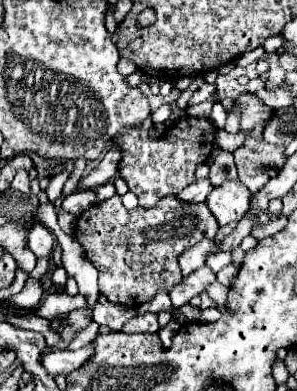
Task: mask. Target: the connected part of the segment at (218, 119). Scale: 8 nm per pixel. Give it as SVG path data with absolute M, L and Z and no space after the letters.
M220 102L214 104L212 114L210 114L210 122L212 122L216 128L224 128L224 124L226 124L226 110L224 110L224 106L222 106Z

